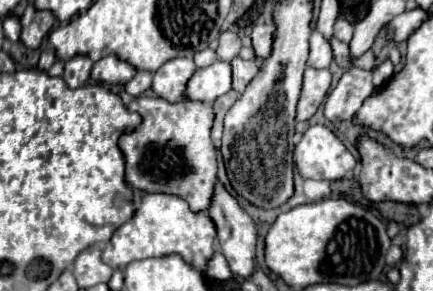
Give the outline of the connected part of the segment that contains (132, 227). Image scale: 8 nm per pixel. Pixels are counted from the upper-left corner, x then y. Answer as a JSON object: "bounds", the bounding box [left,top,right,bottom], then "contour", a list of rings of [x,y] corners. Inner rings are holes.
{"bounds":[102,194,214,272],"contour":[[[146,194],[136,206],[134,216],[112,234],[108,246],[102,250],[102,260],[114,270],[124,270],[132,260],[180,254],[188,264],[204,272],[206,262],[214,254],[214,238],[214,222],[204,212],[190,212],[188,204],[178,196]]]}

